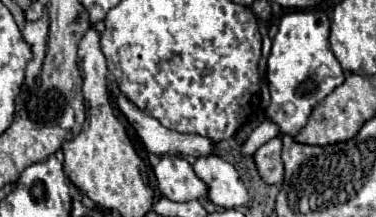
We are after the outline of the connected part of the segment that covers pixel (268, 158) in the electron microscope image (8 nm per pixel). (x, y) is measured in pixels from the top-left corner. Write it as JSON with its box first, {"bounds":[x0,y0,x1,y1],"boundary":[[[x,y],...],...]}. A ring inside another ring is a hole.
{"bounds":[253,137,283,185],"boundary":[[[281,137],[271,139],[269,143],[265,143],[263,147],[257,149],[257,153],[253,155],[259,177],[269,183],[269,185],[277,185],[283,181],[283,161],[281,161]]]}

